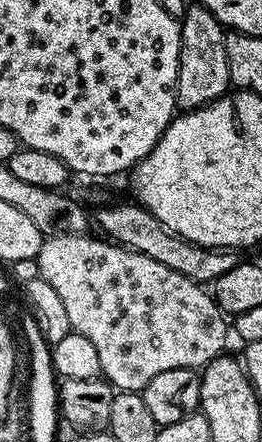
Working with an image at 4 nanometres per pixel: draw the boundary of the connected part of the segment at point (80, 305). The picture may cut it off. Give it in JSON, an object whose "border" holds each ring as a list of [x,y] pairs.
{"border":[[[89,233],[48,236],[35,260],[36,274],[59,293],[67,308],[70,328],[94,343],[101,375],[117,391],[140,393],[153,378],[159,377],[159,373],[188,367],[203,369],[226,350],[225,338],[231,335],[230,324],[225,312],[202,284],[183,277],[183,273],[175,273],[175,269],[167,269],[167,265],[159,265],[159,261],[143,253],[131,251],[104,237],[92,239],[91,236]]]}

